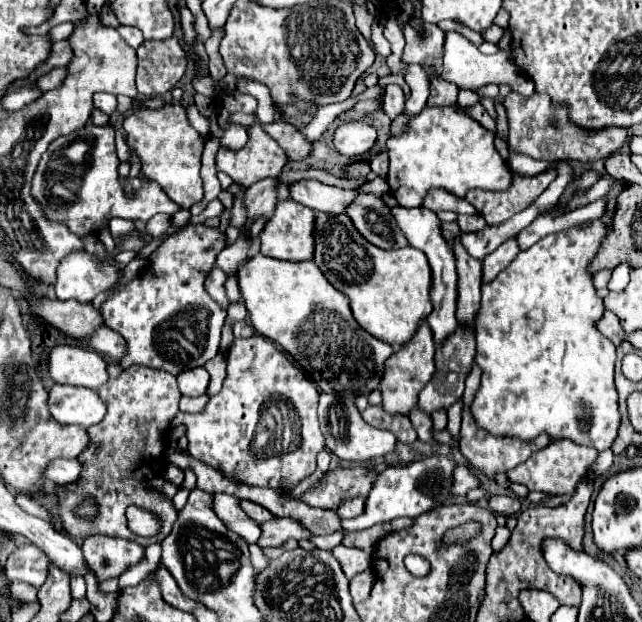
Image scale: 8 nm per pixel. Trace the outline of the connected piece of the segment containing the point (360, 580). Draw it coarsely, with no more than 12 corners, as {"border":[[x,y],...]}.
{"border":[[370,569],[350,581],[354,605],[370,595],[374,573]]}

